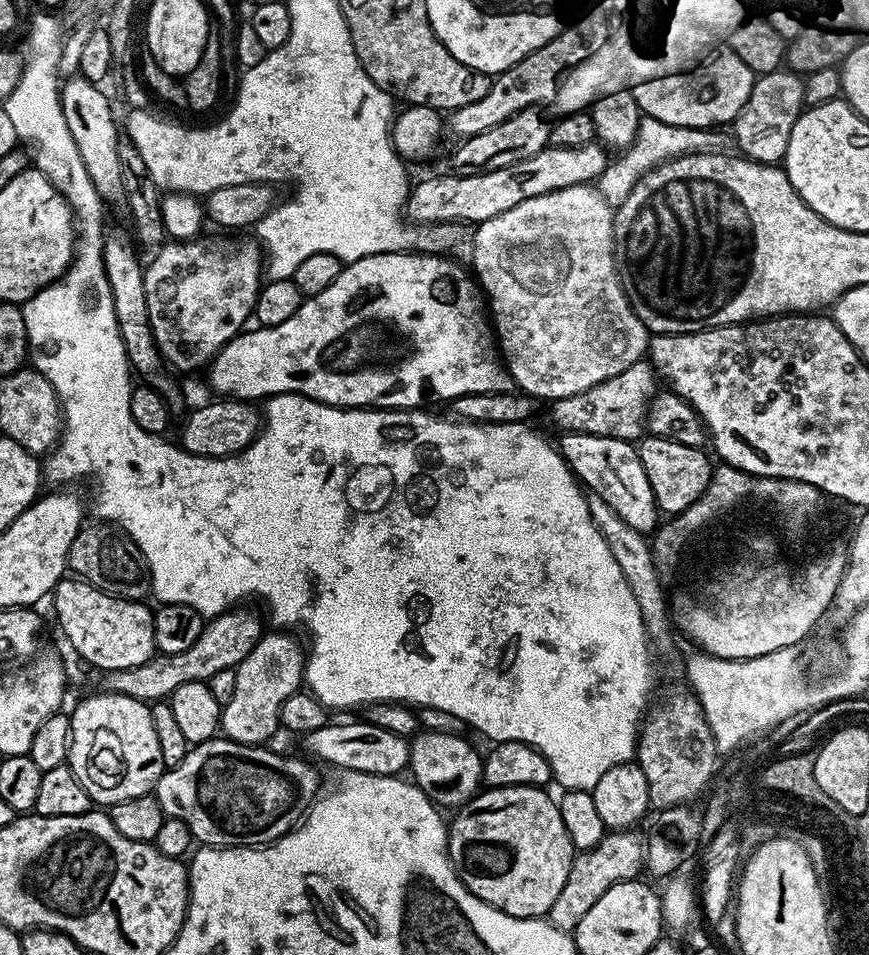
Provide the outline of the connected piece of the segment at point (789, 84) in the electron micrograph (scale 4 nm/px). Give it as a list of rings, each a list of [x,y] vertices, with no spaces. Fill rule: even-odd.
[[[777,70],[757,75],[746,104],[730,124],[736,144],[741,148],[739,151],[757,164],[779,165],[786,154],[786,146],[790,146],[790,130],[794,130],[794,122],[798,122],[805,107],[804,80],[797,73]]]

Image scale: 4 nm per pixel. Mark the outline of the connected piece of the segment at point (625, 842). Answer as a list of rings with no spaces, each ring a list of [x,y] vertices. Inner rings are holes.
[[[628,830],[609,831],[597,848],[573,855],[566,886],[562,886],[562,894],[554,898],[554,906],[550,906],[548,911],[546,919],[549,924],[563,932],[575,933],[578,922],[582,922],[582,914],[586,914],[586,910],[590,910],[590,906],[594,906],[594,902],[598,902],[598,898],[602,898],[602,894],[610,890],[610,886],[623,880],[637,879],[636,867],[641,867],[644,849],[637,846],[638,840],[632,835]],[[635,844],[636,848],[632,848]]]

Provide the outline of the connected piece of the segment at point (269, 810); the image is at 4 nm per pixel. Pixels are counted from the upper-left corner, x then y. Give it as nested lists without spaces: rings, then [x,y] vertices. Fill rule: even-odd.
[[[213,738],[189,747],[180,765],[165,770],[155,786],[154,795],[165,817],[173,816],[186,822],[193,841],[204,846],[263,846],[285,836],[305,819],[308,809],[316,803],[321,791],[320,776],[306,761],[270,749],[268,746],[239,744],[227,738]]]

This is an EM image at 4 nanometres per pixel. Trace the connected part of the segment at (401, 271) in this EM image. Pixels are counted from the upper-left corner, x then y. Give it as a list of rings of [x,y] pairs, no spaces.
[[[387,252],[386,254],[374,254],[373,256],[364,256],[360,260],[353,260],[345,263],[340,269],[338,278],[330,286],[326,286],[326,290],[322,290],[322,294],[317,296],[309,296],[305,299],[302,306],[298,306],[298,314],[293,314],[291,318],[286,318],[286,322],[281,322],[279,326],[270,326],[269,328],[261,328],[259,326],[253,327],[253,332],[249,330],[241,331],[240,335],[232,339],[224,349],[212,359],[212,363],[207,365],[206,373],[208,372],[208,384],[213,388],[215,395],[220,398],[231,398],[233,400],[247,400],[249,402],[260,402],[265,398],[274,396],[281,396],[287,392],[294,392],[297,396],[308,396],[311,400],[317,400],[319,404],[331,404],[334,408],[382,408],[385,410],[416,410],[424,404],[427,400],[445,400],[451,402],[457,400],[460,396],[466,394],[478,394],[479,392],[511,392],[514,385],[512,377],[508,375],[507,371],[502,367],[501,361],[498,359],[498,345],[495,339],[488,338],[484,344],[484,324],[486,328],[486,304],[478,295],[477,285],[474,283],[473,277],[470,275],[469,269],[464,268],[452,258],[445,258],[443,256],[429,256],[419,252]]]

